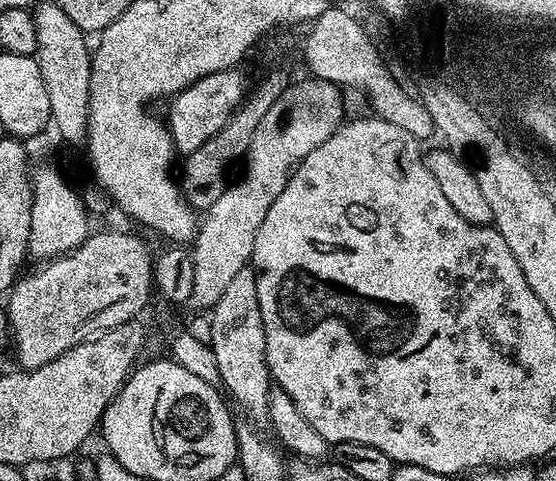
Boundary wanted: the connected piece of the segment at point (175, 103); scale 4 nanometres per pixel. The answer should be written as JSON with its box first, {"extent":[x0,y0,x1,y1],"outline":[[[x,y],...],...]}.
{"extent":[168,69,248,153],"outline":[[[231,69],[217,71],[208,77],[200,77],[188,89],[169,100],[170,119],[168,126],[170,135],[174,139],[174,149],[178,153],[189,153],[199,149],[206,141],[213,137],[230,119],[247,94],[248,86],[242,80],[241,70]]]}

